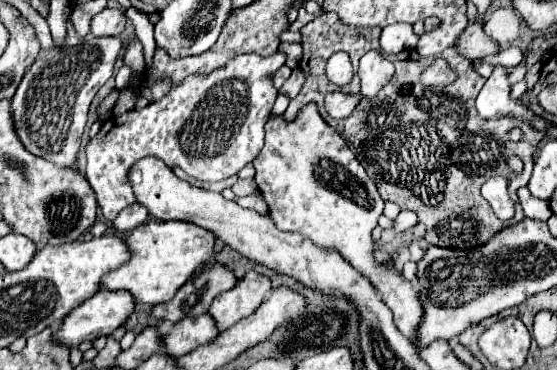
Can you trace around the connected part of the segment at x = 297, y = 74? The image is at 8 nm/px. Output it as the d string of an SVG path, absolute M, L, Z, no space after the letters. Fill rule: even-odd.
M293 69L293 73L291 73L291 77L283 83L283 87L279 89L279 93L283 93L283 95L287 95L289 99L293 99L299 91L301 91L301 87L303 87L303 81L305 81L305 77L303 77L303 73L301 73L301 69Z

